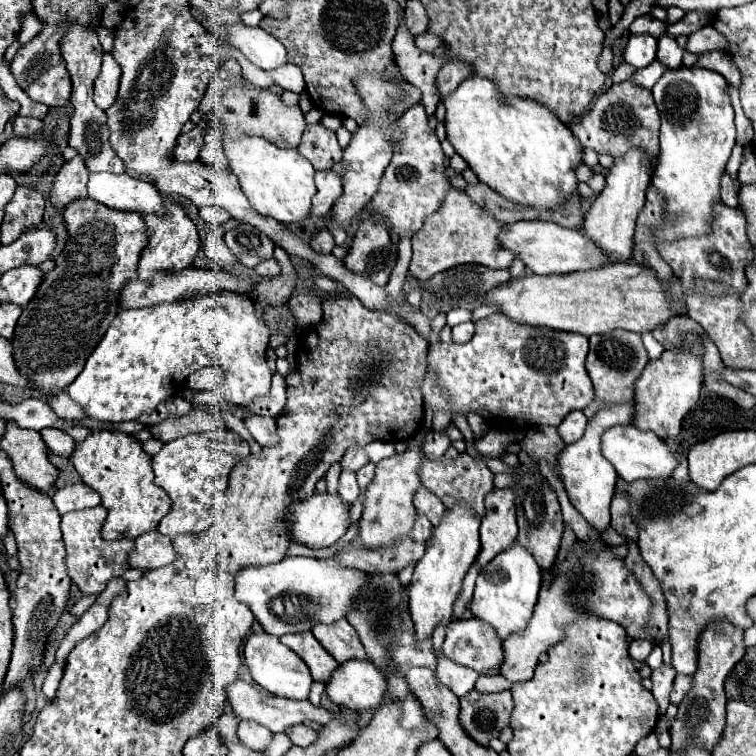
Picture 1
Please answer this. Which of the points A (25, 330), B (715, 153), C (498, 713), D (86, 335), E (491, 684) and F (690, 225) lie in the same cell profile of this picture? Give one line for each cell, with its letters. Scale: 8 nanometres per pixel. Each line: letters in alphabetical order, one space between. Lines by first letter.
A D
B F
C
E

